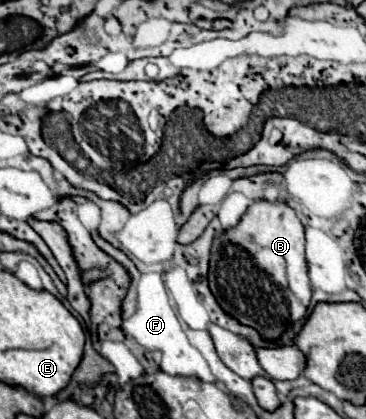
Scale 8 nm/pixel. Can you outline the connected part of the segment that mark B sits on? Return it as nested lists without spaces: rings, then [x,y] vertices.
[[[254,200],[234,228],[214,238],[208,280],[218,304],[230,316],[240,320],[242,324],[256,328],[266,340],[280,338],[280,334],[290,322],[296,322],[306,316],[312,296],[312,286],[304,262],[304,226],[298,220],[296,212],[284,202]]]

